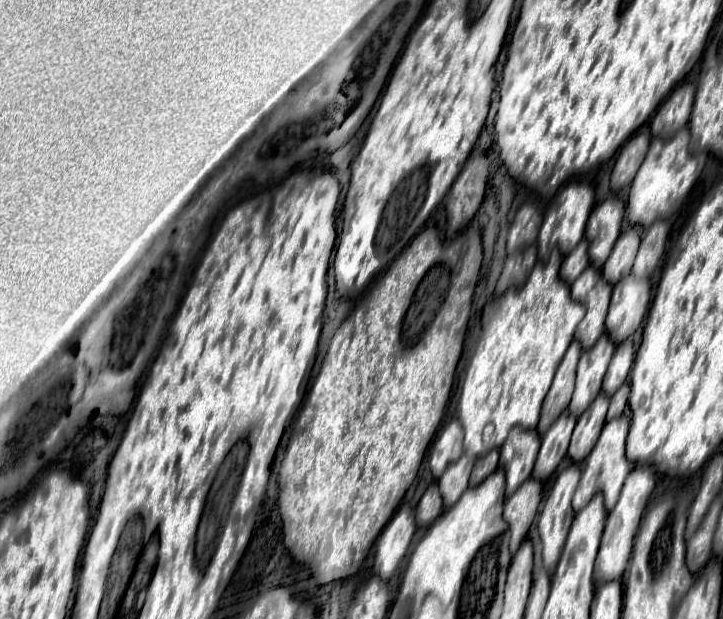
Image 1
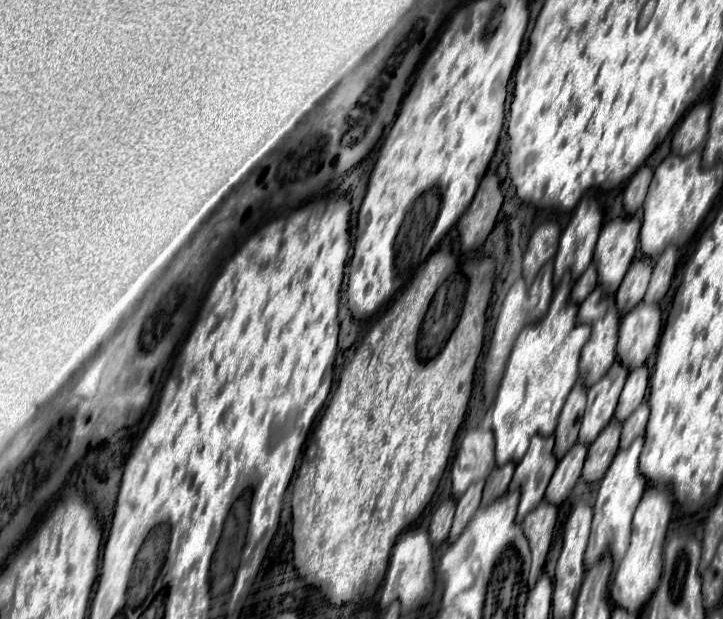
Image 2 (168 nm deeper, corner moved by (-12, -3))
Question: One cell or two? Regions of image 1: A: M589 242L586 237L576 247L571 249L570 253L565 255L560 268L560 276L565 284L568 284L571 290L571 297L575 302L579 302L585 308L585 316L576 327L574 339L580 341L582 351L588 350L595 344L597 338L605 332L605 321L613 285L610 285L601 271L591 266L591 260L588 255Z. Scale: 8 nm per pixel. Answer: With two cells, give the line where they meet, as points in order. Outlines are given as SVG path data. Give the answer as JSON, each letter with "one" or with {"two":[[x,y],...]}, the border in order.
{"A":{"two":[[590,265],[579,275],[569,285]]}}

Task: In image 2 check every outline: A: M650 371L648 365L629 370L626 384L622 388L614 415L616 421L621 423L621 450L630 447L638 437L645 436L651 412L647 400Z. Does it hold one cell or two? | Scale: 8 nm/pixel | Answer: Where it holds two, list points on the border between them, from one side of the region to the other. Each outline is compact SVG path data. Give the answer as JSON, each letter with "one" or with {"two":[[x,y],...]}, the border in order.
{"A":{"two":[[646,397],[635,410],[622,424]]}}

